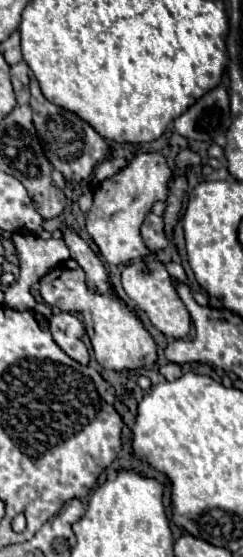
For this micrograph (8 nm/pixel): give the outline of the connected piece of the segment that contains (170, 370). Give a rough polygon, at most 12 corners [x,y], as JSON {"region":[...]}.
{"region":[[167,363],[160,373],[168,381],[183,375],[178,364]]}

